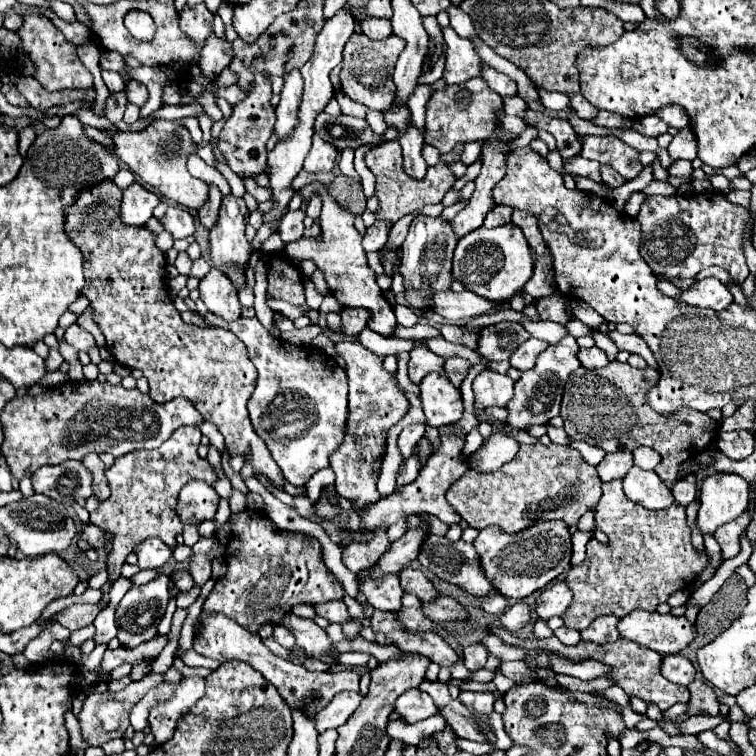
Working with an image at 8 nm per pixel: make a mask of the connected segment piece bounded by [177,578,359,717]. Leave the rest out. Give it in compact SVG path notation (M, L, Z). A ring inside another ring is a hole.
M210 578L205 583L200 591L197 599L187 608L188 616L181 628L180 638L178 641L177 653L183 653L191 649L195 649L199 655L203 657L211 657L211 659L217 659L219 663L225 663L225 661L245 661L249 663L251 667L255 667L257 671L263 673L263 677L267 681L271 681L279 695L287 701L287 705L293 709L293 707L301 707L305 713L309 713L311 717L321 711L331 699L333 695L337 695L339 691L359 691L359 675L355 671L339 671L339 673L311 673L307 671L305 667L299 667L299 665L293 665L291 661L285 661L277 655L273 655L261 641L261 637L257 633L251 633L247 631L245 627L241 627L239 623L235 623L233 619L225 617L225 615L215 615L215 613L207 613L205 619L199 621L199 627L195 631L193 625L196 623L197 618L201 612L202 605L209 593L212 591L216 583L216 580Z

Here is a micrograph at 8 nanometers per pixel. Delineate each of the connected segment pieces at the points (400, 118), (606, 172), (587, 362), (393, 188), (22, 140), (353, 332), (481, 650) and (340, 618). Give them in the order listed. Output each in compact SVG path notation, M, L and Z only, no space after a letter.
M403 107L403 109L397 109L397 111L383 111L383 117L387 123L395 125L399 129L399 133L403 133L407 129L407 119L409 119L409 109Z
M601 167L601 175L603 175L603 181L605 181L611 189L621 187L621 185L625 183L625 179L621 179L621 175L617 175L617 171L613 171L611 167L609 167L609 169L607 169L607 167Z
M599 347L579 349L577 359L579 359L579 363L583 363L583 367L587 367L587 369L599 369L599 367L605 367L605 365L609 363L605 351L599 349Z
M365 155L365 165L371 169L371 173L377 179L377 187L375 187L375 195L379 197L379 211L377 211L377 219L391 219L391 221L399 221L401 217L421 209L427 203L441 203L443 195L453 187L455 183L455 175L451 173L449 167L443 162L435 166L429 166L425 179L421 181L413 181L409 179L409 175L397 175L391 177L393 169L383 169L383 155Z
M25 127L19 131L19 151L21 151L21 157L25 157L29 145L33 143L35 139L35 129L33 127Z
M341 309L341 335L357 337L369 321L369 311L363 309Z
M475 643L475 645L469 645L465 647L463 651L463 661L465 661L465 667L469 671L479 671L485 667L487 663L487 657L489 657L489 651L483 643Z
M329 601L329 603L317 603L313 605L315 607L315 613L325 617L327 621L335 621L335 623L345 623L349 619L349 613L347 613L347 607L343 601Z

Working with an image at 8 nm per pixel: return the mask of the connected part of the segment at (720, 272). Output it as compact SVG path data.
M711 266L709 269L699 271L697 277L695 277L695 281L701 281L701 279L705 279L705 277L715 277L715 279L719 279L719 281L725 285L734 282L723 268L717 266Z

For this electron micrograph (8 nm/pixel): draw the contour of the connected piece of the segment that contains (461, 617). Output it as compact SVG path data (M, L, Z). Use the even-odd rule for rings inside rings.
M439 597L433 603L423 603L423 611L433 621L441 623L465 623L469 619L465 607L459 605L453 597Z

